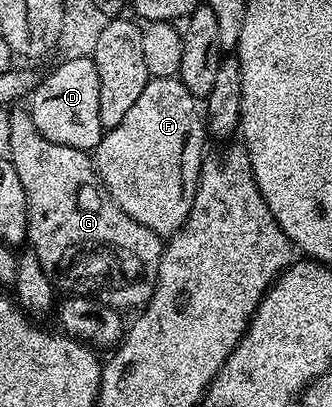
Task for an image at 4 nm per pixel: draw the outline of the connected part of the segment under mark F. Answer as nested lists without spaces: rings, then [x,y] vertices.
[[[180,77],[152,78],[139,92],[135,104],[115,124],[115,128],[102,133],[97,149],[91,157],[97,168],[97,176],[110,196],[143,228],[156,230],[162,236],[172,236],[181,229],[191,212],[191,204],[195,200],[195,192],[201,175],[201,163],[206,157],[207,122],[203,117],[202,107],[198,99],[181,83]]]

